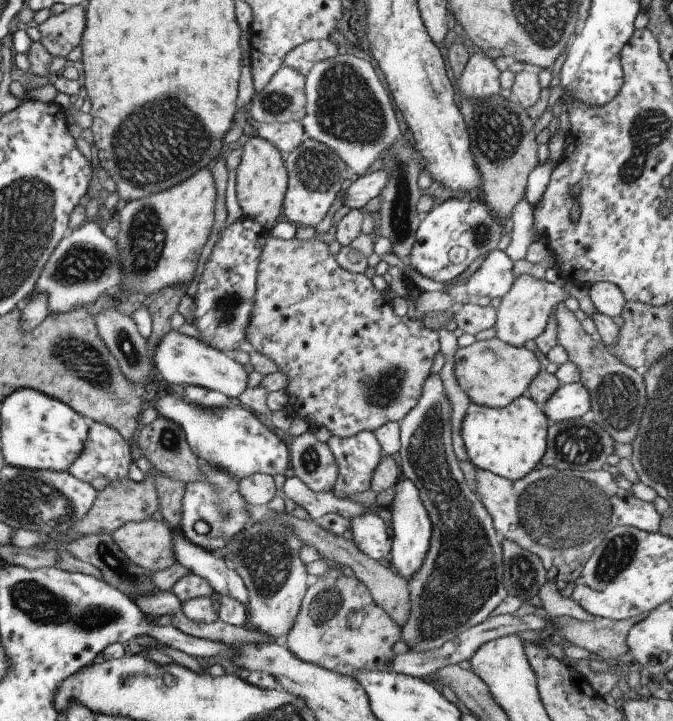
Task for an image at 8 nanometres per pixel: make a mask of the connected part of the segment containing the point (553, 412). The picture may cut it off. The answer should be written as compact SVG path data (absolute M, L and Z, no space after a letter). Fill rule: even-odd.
M580 382L560 384L540 407L548 423L587 417L589 408L589 391Z

